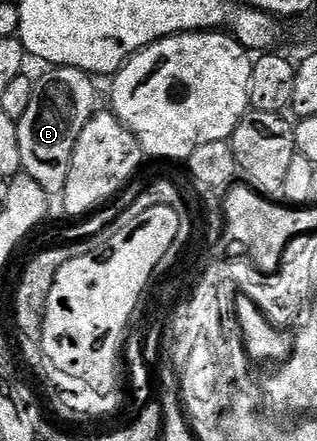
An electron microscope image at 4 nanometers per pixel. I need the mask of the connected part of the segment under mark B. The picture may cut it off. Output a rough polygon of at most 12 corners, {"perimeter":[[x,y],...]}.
{"perimeter":[[54,67],[18,120],[25,174],[52,197],[95,114],[95,80]]}

